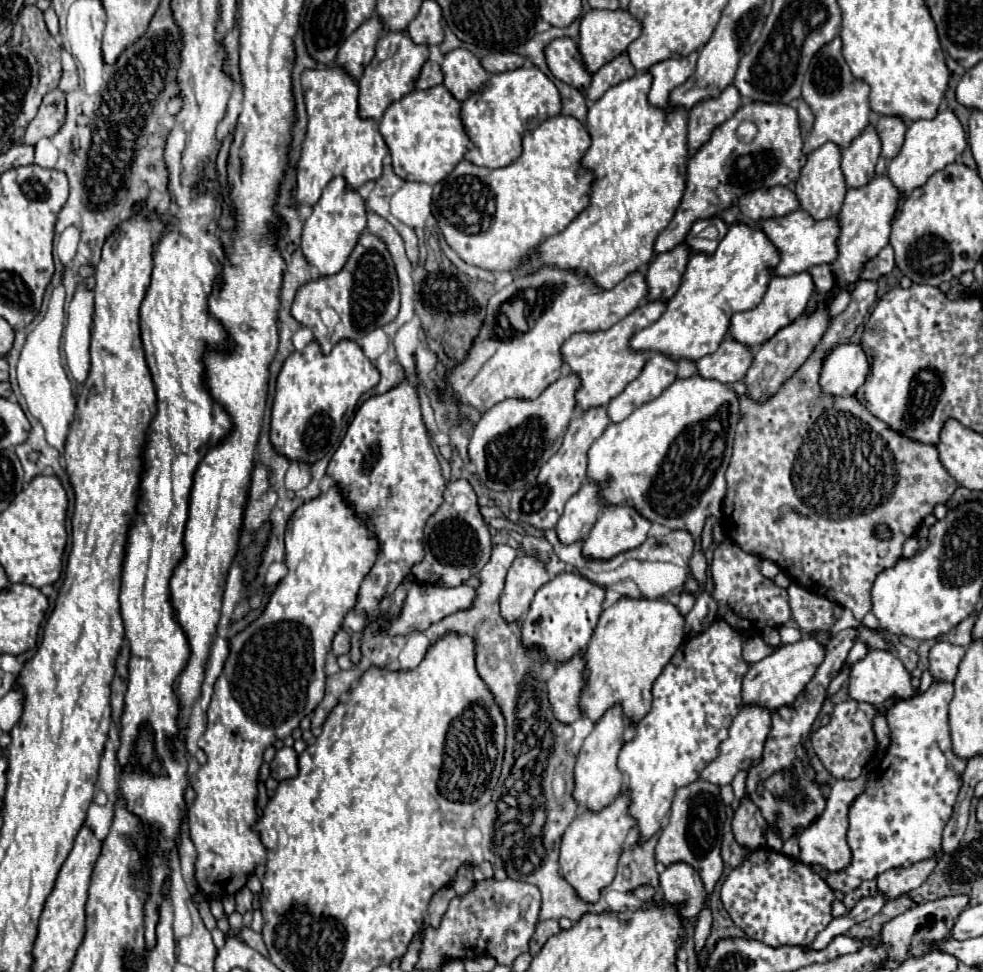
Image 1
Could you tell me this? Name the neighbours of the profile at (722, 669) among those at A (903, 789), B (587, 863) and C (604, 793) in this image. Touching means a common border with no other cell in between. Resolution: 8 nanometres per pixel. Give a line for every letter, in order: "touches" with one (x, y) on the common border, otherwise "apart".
A: apart
B: touches (627, 809)
C: touches (619, 769)

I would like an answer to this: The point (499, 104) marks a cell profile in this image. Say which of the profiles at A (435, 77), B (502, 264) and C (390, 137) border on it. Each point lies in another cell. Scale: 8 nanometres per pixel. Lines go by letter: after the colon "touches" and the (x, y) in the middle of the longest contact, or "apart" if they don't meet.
A: apart
B: touches (520, 152)
C: touches (465, 131)

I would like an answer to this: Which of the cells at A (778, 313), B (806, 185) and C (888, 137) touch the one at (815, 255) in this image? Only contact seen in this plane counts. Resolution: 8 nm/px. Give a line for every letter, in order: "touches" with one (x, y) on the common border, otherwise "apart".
A: touches (788, 275)
B: touches (815, 219)
C: apart

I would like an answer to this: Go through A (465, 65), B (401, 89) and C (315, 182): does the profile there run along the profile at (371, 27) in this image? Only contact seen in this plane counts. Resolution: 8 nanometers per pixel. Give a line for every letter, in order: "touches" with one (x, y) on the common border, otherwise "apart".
A: apart
B: touches (372, 57)
C: touches (346, 73)

